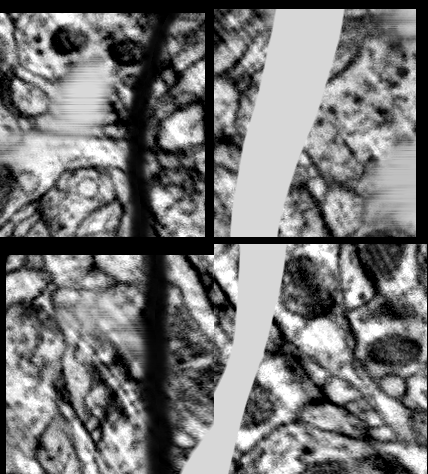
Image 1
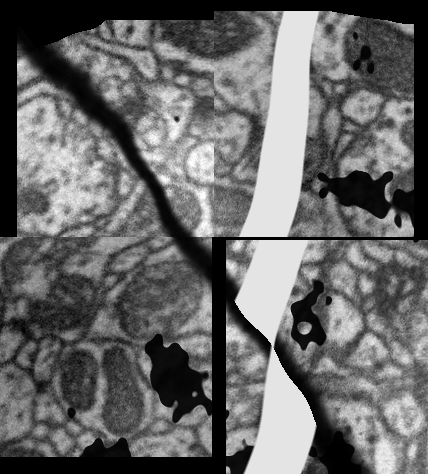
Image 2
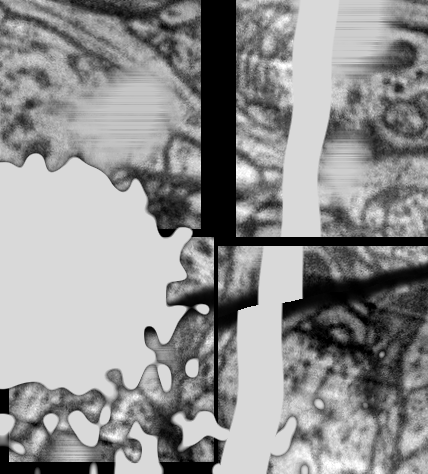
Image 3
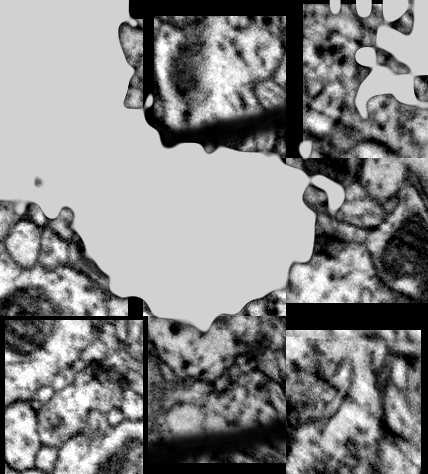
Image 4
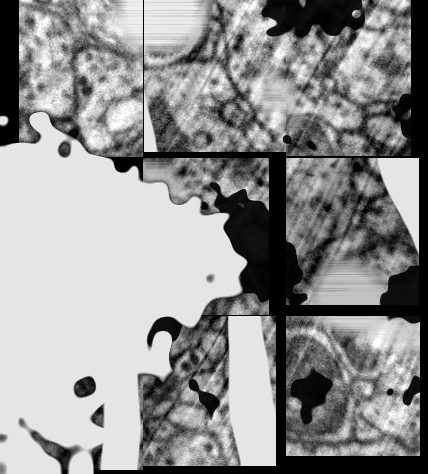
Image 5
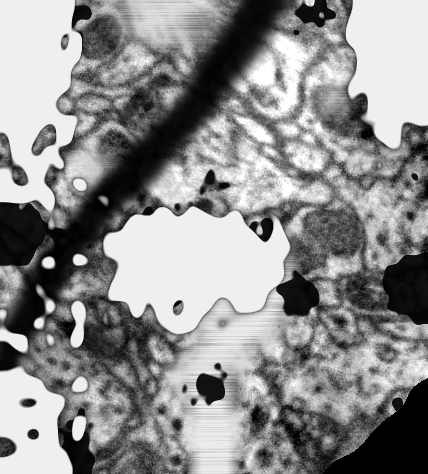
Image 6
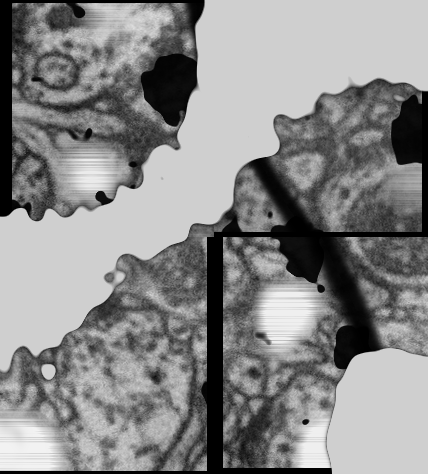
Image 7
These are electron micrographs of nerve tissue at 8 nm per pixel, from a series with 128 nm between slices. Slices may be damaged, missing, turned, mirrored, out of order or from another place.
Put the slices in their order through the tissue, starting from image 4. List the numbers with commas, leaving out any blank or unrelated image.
4, 6, 5, 2, 1, 3, 7

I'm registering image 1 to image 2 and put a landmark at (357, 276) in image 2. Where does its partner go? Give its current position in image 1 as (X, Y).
(154, 107)

